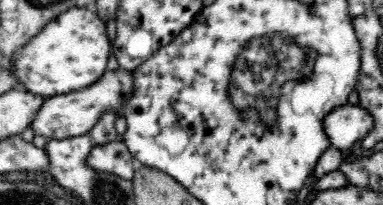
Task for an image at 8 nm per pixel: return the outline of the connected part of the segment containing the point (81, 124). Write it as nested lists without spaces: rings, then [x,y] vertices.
[[[120,67],[115,71],[105,71],[98,81],[84,89],[46,98],[40,105],[40,111],[36,113],[30,128],[35,136],[42,135],[49,140],[88,134],[102,113],[113,111],[116,114],[118,109],[124,107],[126,101],[132,97],[132,93],[134,93],[132,73],[133,71]]]

